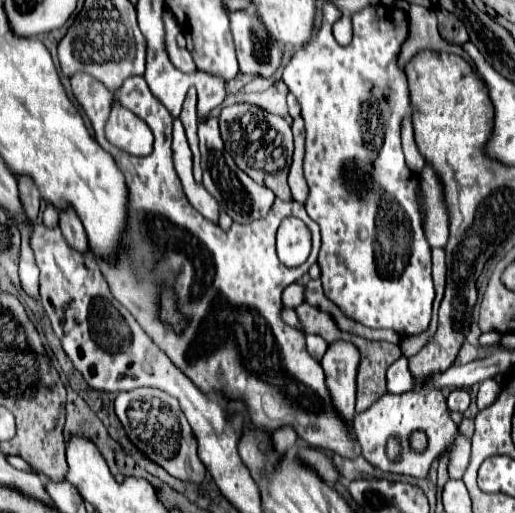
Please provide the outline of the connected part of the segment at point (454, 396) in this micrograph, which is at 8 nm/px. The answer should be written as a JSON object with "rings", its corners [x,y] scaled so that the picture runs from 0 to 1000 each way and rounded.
{"rings":[[[887,756],[887,760],[880,760],[876,768],[872,768],[872,799],[874,801],[889,801],[903,803],[911,791],[907,791],[907,784],[911,784],[911,772],[903,772],[903,760],[899,756]]]}

